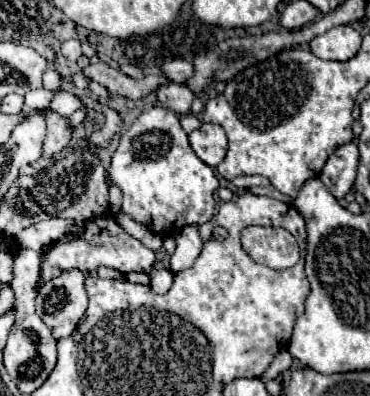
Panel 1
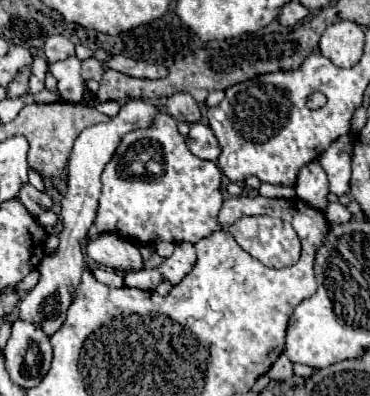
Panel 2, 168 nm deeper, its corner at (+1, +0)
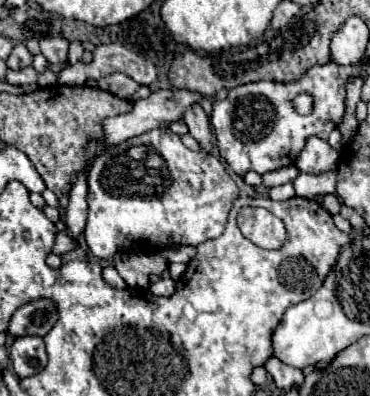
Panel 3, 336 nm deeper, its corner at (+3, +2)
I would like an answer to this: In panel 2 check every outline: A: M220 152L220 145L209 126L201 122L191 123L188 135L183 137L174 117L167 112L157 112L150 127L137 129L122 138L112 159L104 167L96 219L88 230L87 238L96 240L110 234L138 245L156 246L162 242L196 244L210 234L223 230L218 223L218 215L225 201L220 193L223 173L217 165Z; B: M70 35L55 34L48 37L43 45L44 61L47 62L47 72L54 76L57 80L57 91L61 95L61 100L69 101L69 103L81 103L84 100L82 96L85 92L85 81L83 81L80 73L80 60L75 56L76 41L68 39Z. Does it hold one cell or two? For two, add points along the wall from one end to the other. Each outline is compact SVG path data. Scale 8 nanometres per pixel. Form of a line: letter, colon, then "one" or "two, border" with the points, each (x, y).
A: two, border (185, 137), (186, 146), (194, 154), (216, 162)
B: two, border (74, 56), (60, 60), (47, 64)

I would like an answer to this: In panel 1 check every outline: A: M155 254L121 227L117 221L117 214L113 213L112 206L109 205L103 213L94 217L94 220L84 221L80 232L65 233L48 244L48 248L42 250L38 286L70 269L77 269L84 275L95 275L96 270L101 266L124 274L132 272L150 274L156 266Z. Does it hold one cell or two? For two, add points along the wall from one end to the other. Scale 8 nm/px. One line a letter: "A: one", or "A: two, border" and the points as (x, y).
A: one

